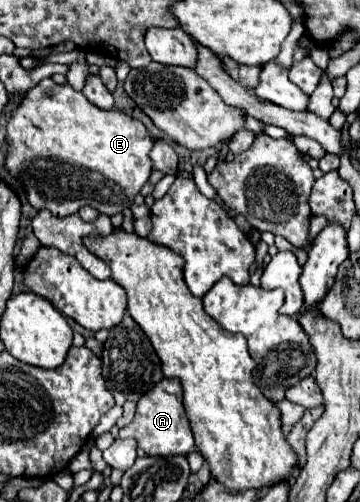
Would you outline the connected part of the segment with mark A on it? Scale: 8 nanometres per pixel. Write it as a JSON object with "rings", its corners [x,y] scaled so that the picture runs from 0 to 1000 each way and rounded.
{"rings":[[[456,753],[422,777],[394,785],[394,793],[378,805],[372,837],[356,849],[333,853],[328,869],[372,873],[383,888],[417,908],[489,908],[489,904],[539,900],[544,880],[506,805],[506,761],[483,753]]]}

